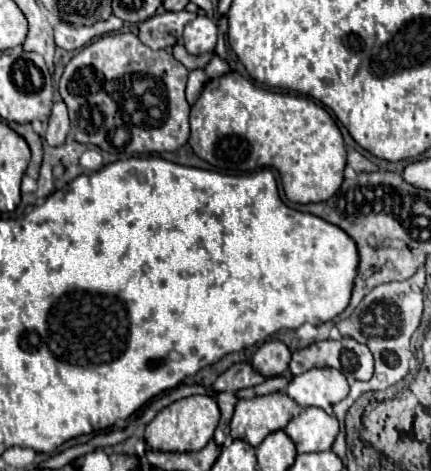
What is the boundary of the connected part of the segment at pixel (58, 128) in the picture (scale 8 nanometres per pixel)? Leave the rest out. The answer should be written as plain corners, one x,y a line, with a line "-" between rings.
56,102
52,106
52,116
46,130
46,142
50,146
62,146
70,131
70,118
64,102

